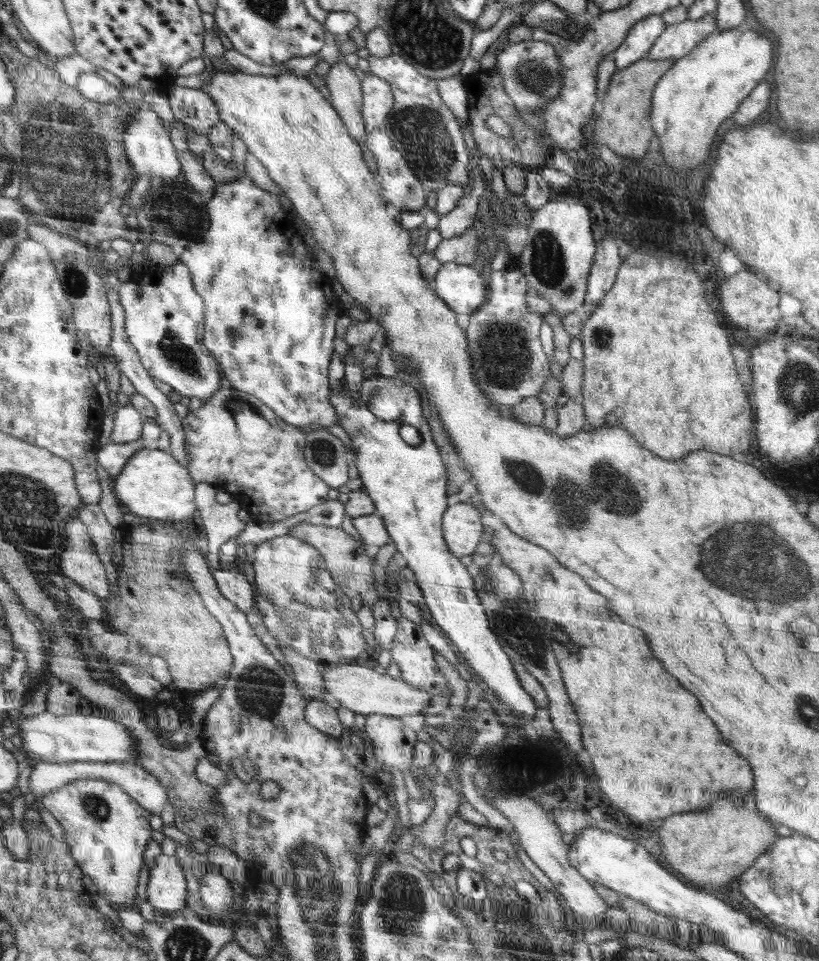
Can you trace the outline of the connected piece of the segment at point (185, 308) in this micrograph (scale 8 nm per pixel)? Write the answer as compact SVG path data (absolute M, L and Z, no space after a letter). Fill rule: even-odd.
M182 261L175 264L168 274L160 278L160 284L139 284L133 281L122 283L117 291L120 304L125 312L125 331L129 341L135 346L142 366L151 377L169 384L181 396L198 398L204 403L212 399L221 390L221 363L208 352L203 343L204 334L204 300L194 291L189 267Z

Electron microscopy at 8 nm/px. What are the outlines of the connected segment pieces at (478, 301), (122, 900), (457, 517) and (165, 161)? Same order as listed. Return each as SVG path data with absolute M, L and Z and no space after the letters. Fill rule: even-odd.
M442 263L432 288L454 312L463 329L468 328L471 314L487 300L488 288L473 265Z
M103 779L74 780L43 794L40 800L64 828L65 843L73 848L73 856L78 856L82 872L94 881L97 896L109 900L115 907L133 906L138 872L148 841L152 839L149 809L142 808L120 786Z
M456 503L449 506L441 524L444 527L445 543L454 556L468 556L476 550L484 526L480 522L480 511L474 505Z
M153 109L134 110L133 119L129 122L128 130L124 132L125 152L129 156L130 164L134 166L134 172L138 172L138 178L147 175L151 179L158 176L176 178L180 174L180 162L176 158L176 146L170 142L171 135L161 117Z

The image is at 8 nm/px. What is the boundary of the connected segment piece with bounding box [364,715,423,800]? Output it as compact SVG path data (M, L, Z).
M366 715L364 732L372 739L374 756L387 767L397 768L403 775L409 797L423 799L412 772L416 731L405 726L398 717Z

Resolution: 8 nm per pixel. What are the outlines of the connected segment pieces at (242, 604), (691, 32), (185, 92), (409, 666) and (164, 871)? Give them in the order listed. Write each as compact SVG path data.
M220 568L214 571L218 580L218 588L222 588L222 596L233 602L242 612L248 612L255 604L255 596L247 574L235 570Z
M715 14L667 26L648 52L652 60L678 60L689 55L708 35L718 28Z
M175 86L171 89L169 105L176 120L198 134L207 132L219 121L219 112L212 97L200 90Z
M402 617L397 620L398 631L394 640L392 640L392 660L400 667L402 673L401 680L406 684L414 685L414 688L421 688L430 694L430 697L445 696L450 704L452 698L452 690L449 690L448 683L446 683L446 675L443 671L437 668L434 660L433 649L426 642L421 626Z
M161 854L149 873L147 902L158 910L182 910L186 906L186 880L177 857Z

